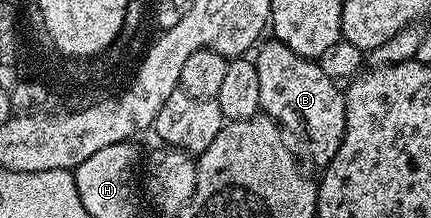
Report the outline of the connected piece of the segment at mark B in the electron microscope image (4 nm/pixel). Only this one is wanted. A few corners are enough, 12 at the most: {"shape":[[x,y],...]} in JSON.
{"shape":[[274,37],[259,44],[260,111],[309,168],[346,133],[337,80]]}

